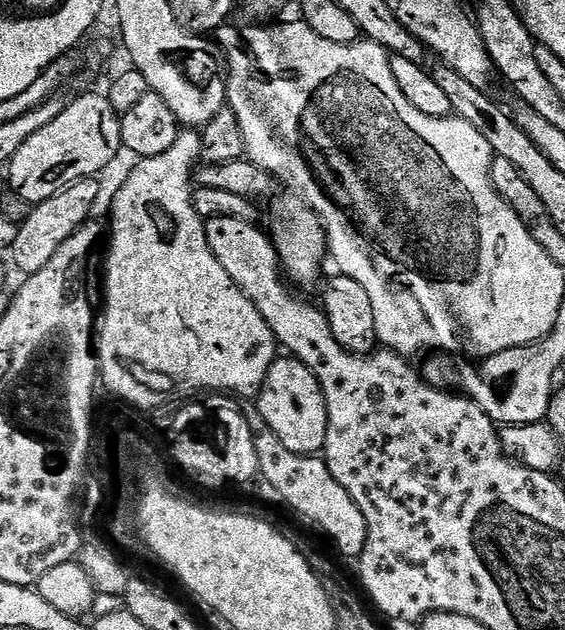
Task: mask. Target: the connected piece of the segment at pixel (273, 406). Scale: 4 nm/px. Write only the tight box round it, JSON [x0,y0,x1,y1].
[256,356,328,455]

